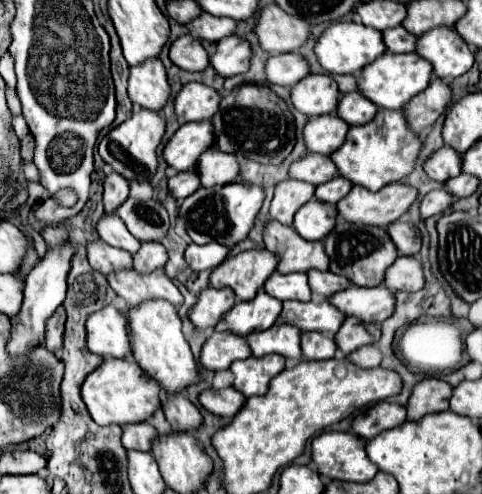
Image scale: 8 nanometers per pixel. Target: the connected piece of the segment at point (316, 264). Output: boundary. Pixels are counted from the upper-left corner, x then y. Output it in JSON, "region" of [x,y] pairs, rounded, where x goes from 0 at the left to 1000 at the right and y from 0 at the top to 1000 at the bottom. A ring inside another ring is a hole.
{"region":[[[562,445],[546,466],[546,490],[558,510],[579,518],[575,551],[583,555],[683,543],[683,522],[670,506],[670,490],[629,486],[604,457]]]}

